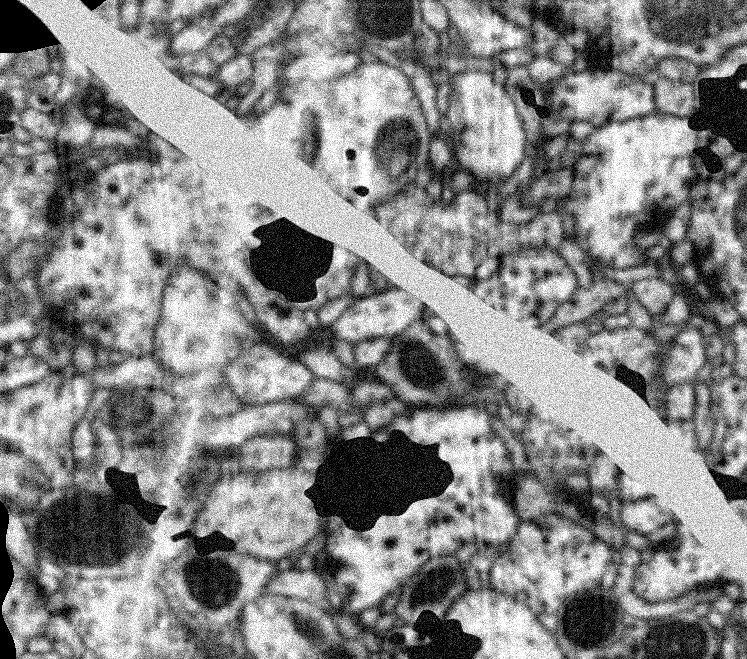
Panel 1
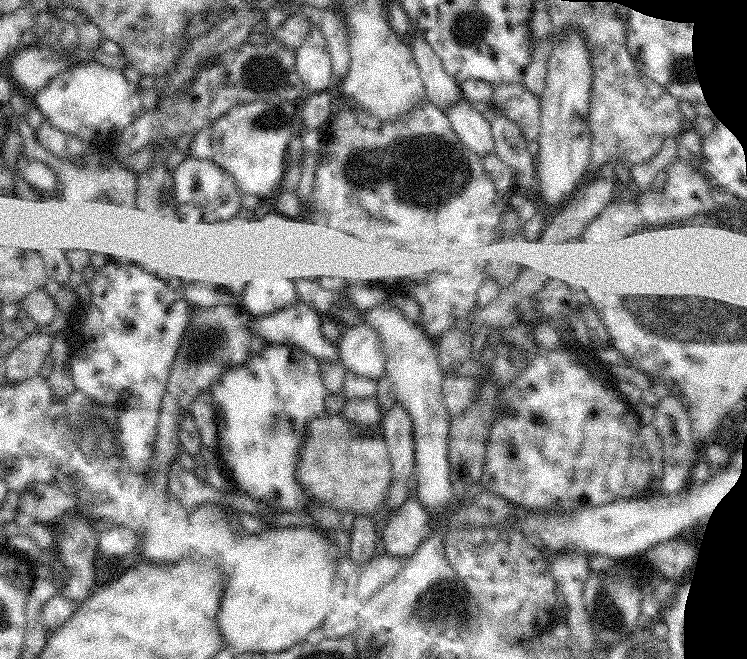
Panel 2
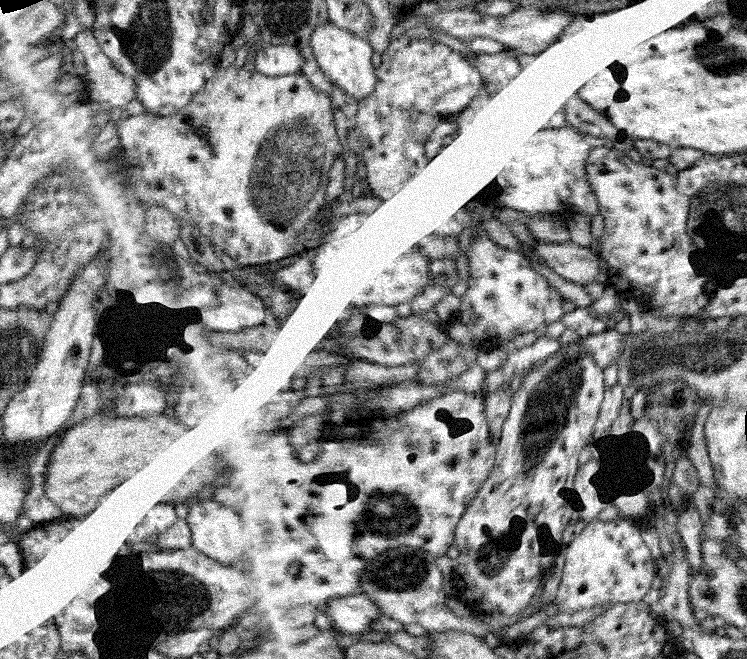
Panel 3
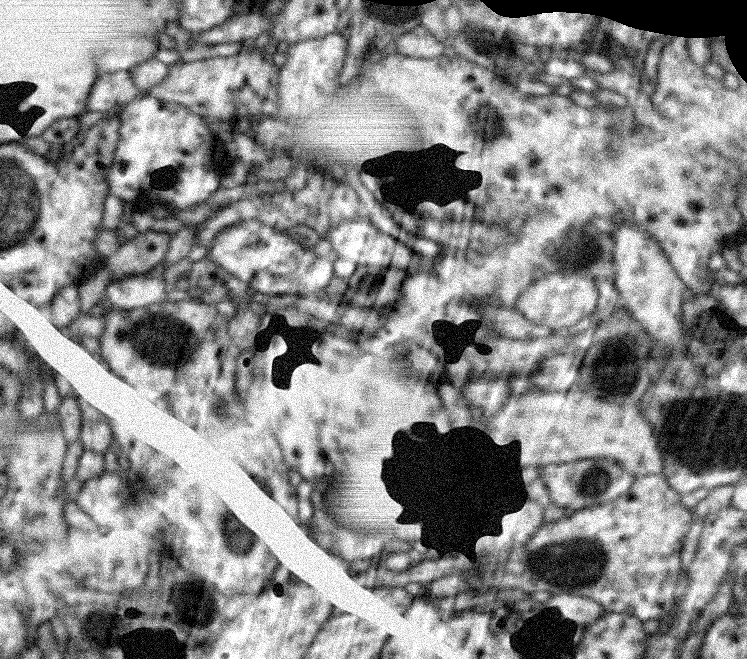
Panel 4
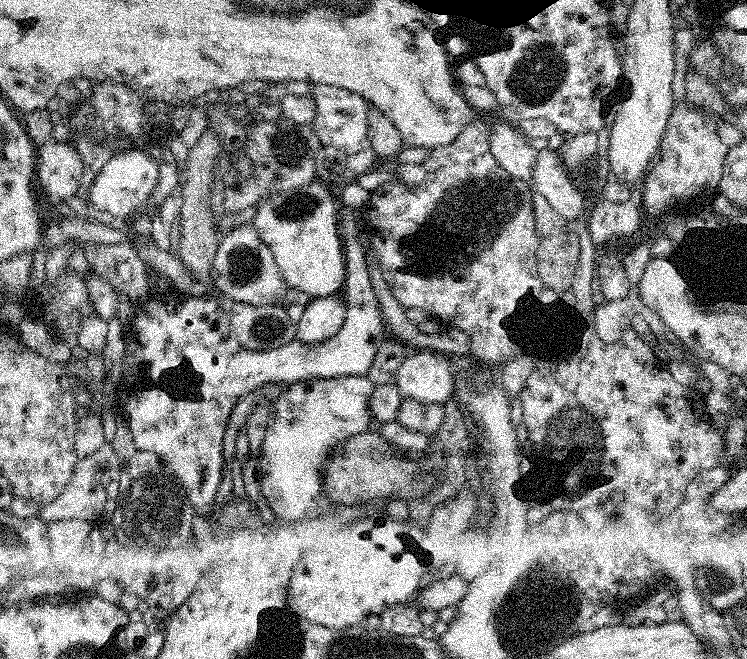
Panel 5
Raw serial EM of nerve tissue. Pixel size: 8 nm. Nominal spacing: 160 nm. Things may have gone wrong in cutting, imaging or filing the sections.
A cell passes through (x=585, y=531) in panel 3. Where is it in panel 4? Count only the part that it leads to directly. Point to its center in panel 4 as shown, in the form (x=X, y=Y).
(x=29, y=536)

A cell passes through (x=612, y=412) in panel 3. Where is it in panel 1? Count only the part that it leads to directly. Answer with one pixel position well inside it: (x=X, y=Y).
(x=680, y=402)

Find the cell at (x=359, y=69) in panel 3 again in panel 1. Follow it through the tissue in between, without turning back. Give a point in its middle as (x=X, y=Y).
(x=486, y=135)

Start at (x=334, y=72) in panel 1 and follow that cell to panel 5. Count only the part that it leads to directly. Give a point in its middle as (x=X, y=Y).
(x=549, y=178)

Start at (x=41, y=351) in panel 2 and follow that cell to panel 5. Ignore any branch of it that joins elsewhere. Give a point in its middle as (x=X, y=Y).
(x=90, y=436)

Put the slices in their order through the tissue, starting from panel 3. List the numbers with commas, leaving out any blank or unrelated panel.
3, 4, 1, 2, 5

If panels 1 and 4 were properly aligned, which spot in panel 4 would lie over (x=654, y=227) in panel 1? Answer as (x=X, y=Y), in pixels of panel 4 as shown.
(x=129, y=209)

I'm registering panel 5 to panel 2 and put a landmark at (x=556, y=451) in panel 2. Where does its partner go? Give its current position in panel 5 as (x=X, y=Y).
(x=629, y=444)

